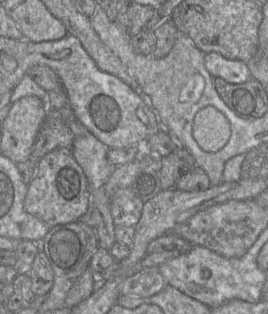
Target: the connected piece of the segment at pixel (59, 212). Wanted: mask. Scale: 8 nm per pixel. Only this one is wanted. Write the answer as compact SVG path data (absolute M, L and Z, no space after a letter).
M56 149L43 156L37 163L33 179L27 185L24 210L49 227L80 220L86 213L91 199L87 178L70 149Z

